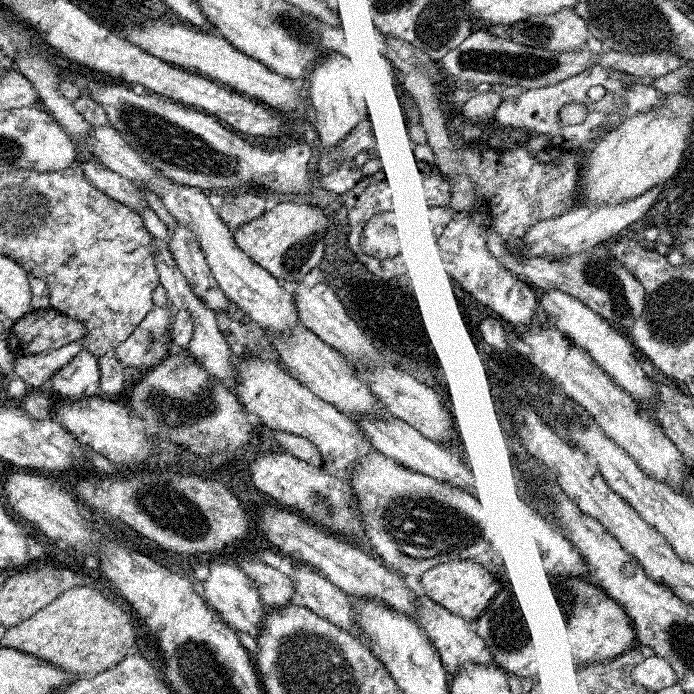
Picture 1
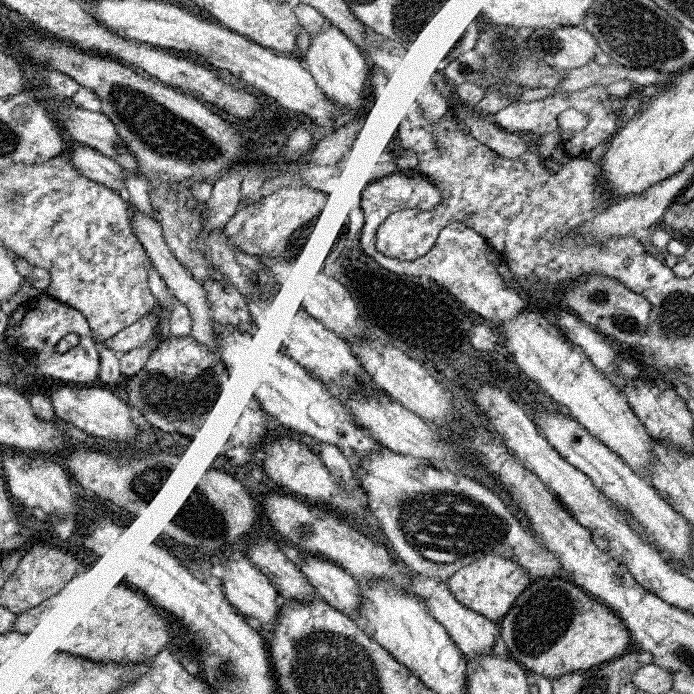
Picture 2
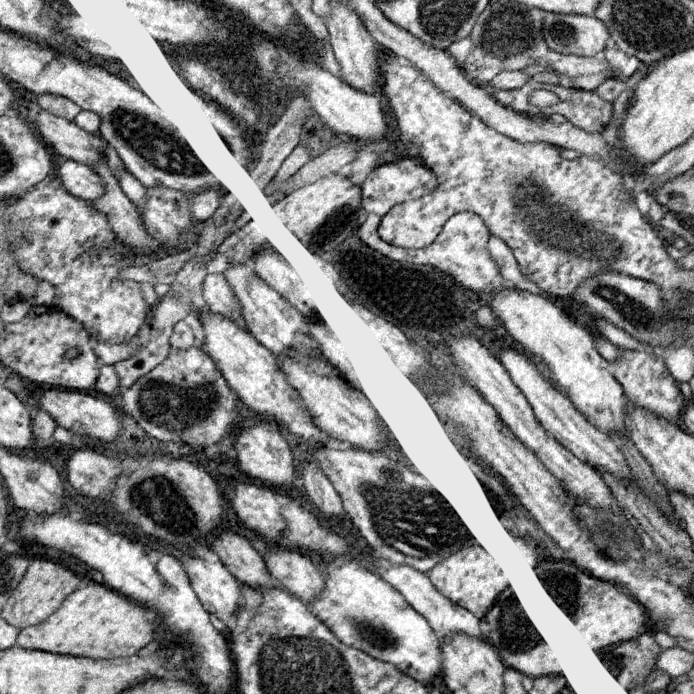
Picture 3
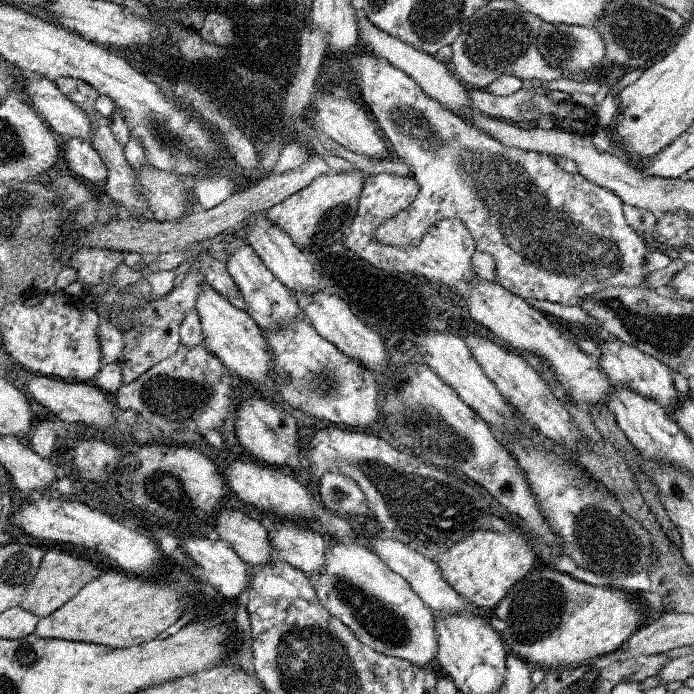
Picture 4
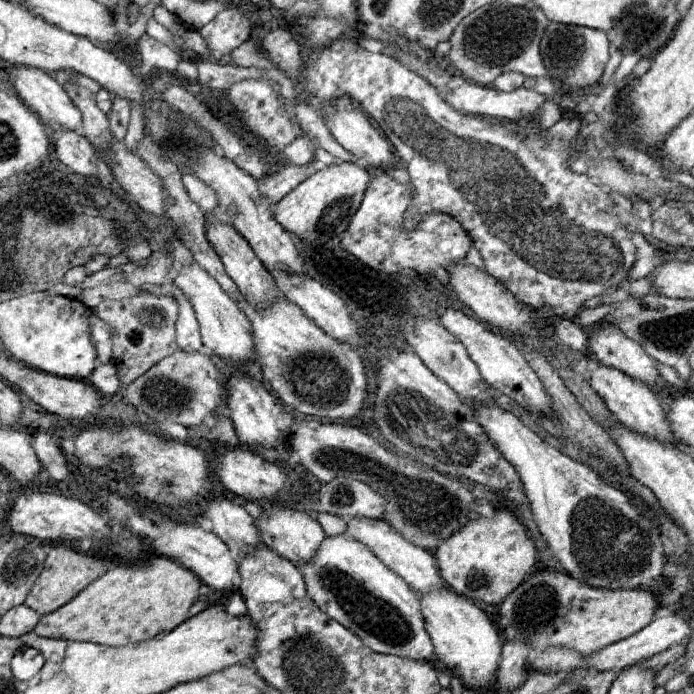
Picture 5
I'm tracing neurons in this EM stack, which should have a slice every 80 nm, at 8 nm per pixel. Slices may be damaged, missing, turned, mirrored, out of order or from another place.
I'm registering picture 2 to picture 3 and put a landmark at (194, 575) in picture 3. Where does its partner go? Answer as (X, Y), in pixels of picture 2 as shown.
(219, 569)

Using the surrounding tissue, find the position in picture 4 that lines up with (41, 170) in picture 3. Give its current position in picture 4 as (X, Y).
(58, 157)

